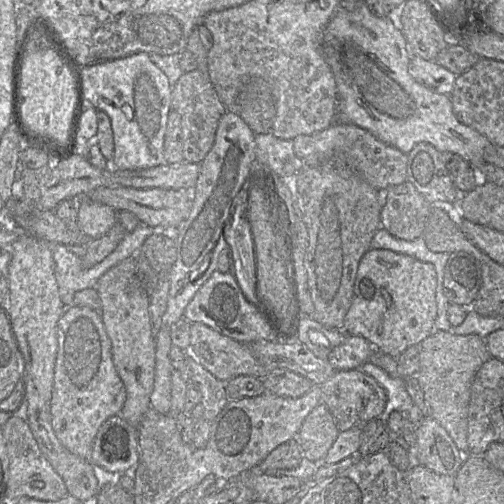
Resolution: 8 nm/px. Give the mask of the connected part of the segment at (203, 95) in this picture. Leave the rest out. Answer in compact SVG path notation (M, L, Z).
M199 69L183 73L172 87L171 109L176 111L181 119L184 162L200 164L212 148L219 120L226 112L207 73Z

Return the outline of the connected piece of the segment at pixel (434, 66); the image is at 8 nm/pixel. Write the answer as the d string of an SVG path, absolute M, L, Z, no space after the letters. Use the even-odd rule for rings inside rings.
M411 55L409 74L419 84L443 95L450 96L457 75L440 66L435 61Z

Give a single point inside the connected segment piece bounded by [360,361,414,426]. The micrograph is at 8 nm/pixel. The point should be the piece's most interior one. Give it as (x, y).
(398, 398)

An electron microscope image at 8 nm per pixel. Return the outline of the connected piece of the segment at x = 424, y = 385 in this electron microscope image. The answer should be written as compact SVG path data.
M452 331L434 332L420 345L419 369L411 376L418 381L431 416L450 435L457 448L468 452L468 412L471 387L481 366L492 356L486 339L477 334L457 335Z

